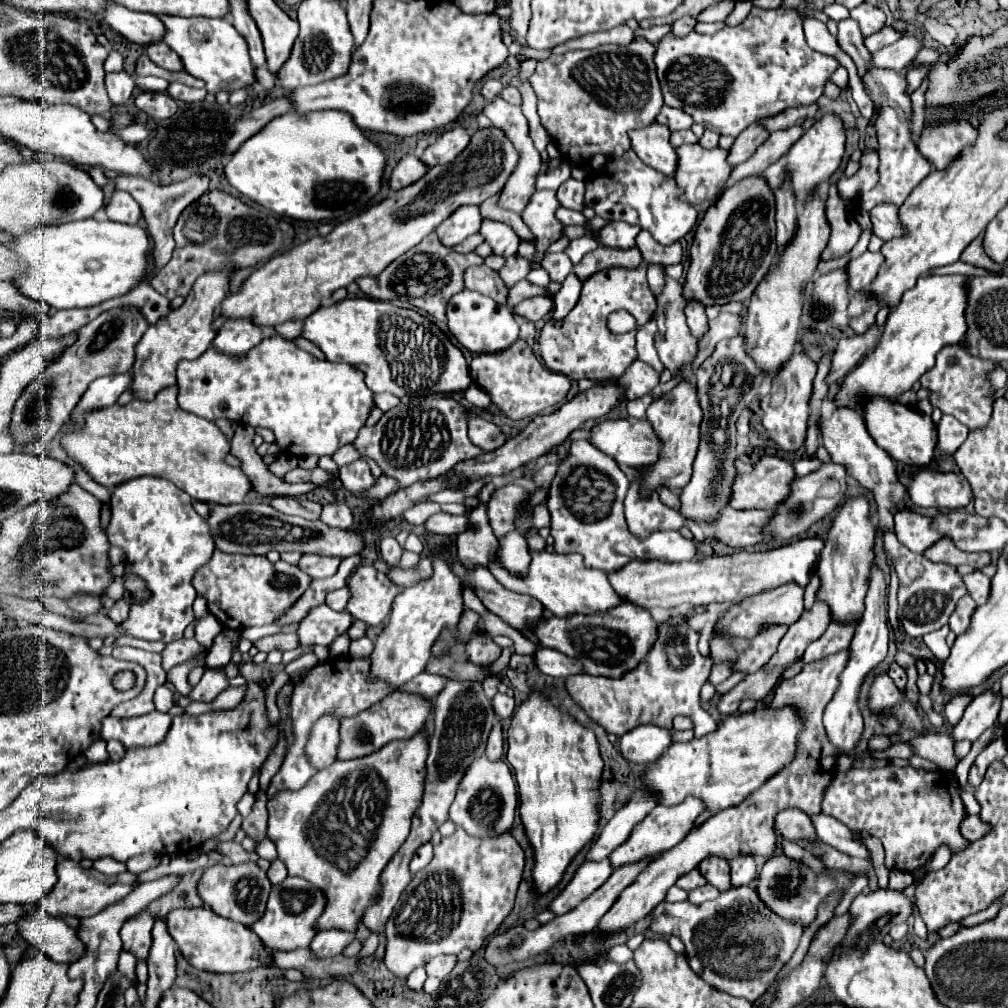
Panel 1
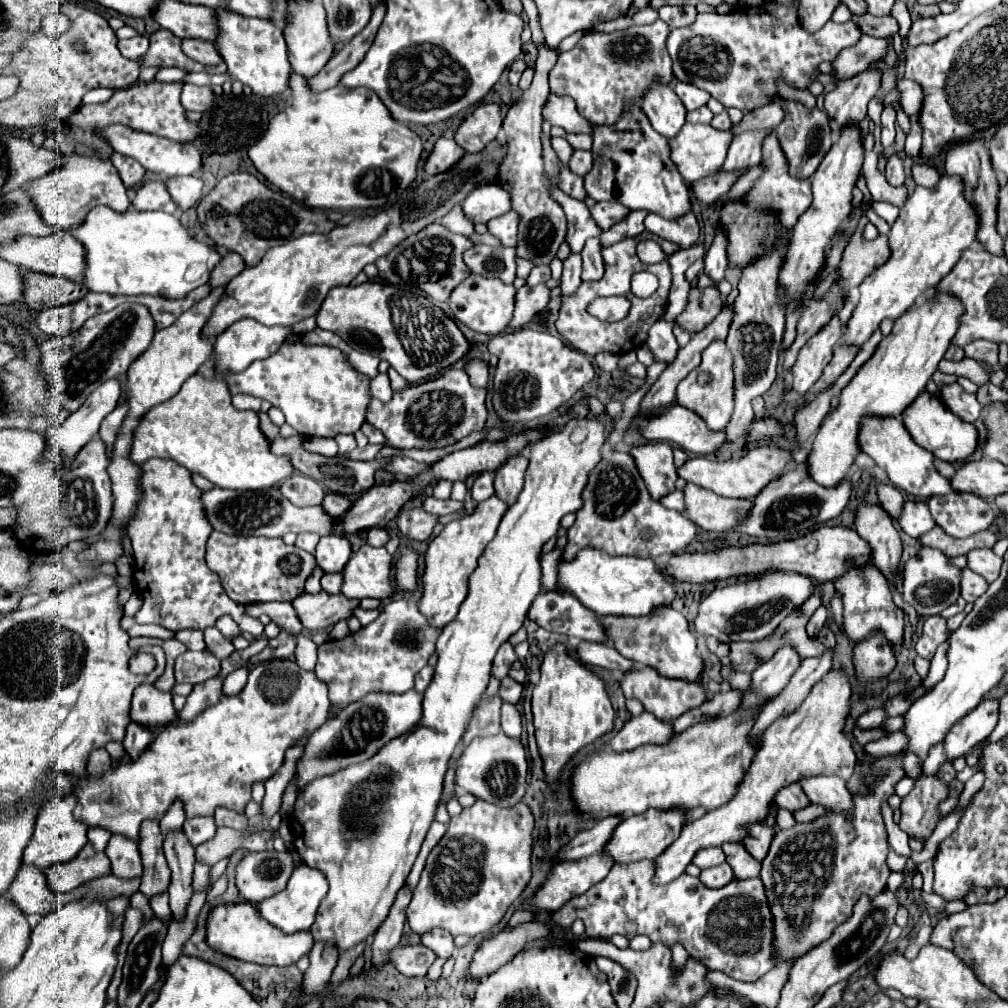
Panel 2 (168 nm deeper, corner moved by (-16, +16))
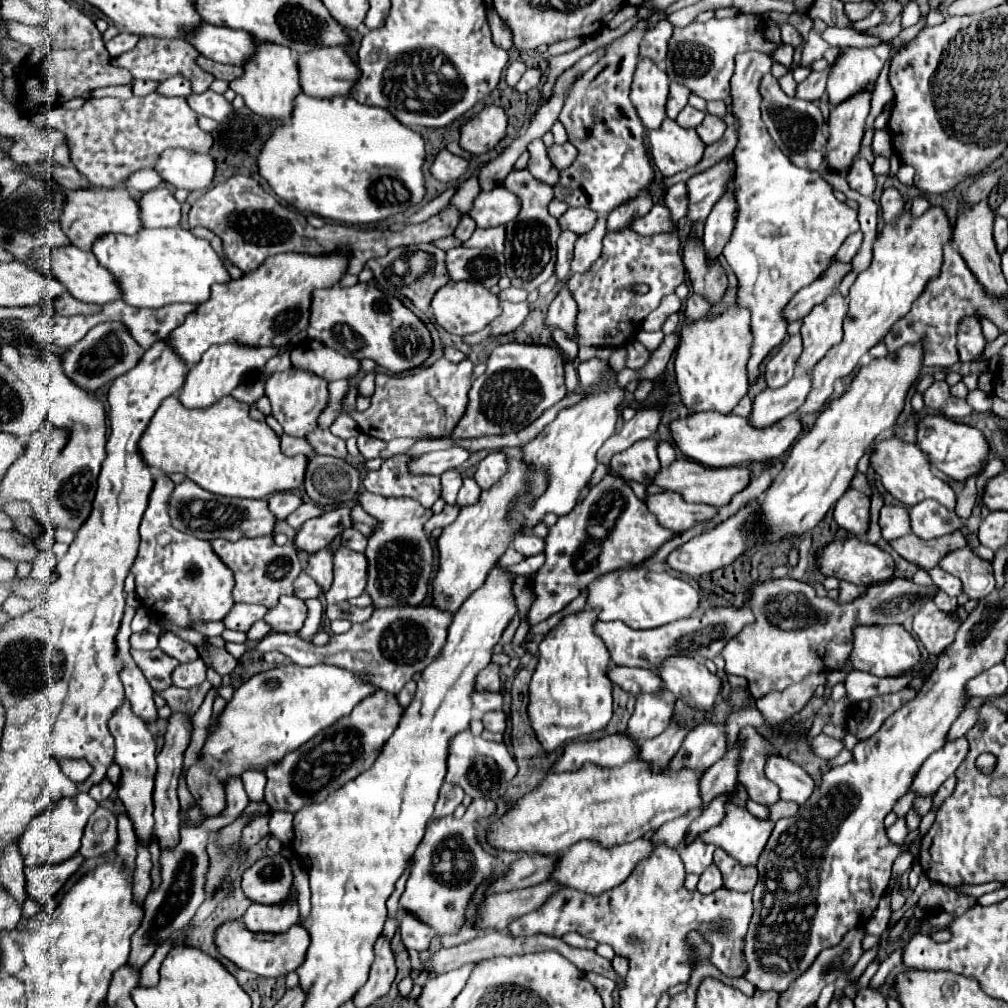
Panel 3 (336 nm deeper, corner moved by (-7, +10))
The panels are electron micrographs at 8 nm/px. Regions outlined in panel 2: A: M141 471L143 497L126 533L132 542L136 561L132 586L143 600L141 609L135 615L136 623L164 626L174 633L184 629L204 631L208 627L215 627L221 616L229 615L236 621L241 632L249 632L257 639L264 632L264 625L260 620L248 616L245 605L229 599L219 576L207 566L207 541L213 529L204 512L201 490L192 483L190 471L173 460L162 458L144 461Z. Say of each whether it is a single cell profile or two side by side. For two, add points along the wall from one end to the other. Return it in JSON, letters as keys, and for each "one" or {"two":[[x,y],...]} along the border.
{"A":"one"}

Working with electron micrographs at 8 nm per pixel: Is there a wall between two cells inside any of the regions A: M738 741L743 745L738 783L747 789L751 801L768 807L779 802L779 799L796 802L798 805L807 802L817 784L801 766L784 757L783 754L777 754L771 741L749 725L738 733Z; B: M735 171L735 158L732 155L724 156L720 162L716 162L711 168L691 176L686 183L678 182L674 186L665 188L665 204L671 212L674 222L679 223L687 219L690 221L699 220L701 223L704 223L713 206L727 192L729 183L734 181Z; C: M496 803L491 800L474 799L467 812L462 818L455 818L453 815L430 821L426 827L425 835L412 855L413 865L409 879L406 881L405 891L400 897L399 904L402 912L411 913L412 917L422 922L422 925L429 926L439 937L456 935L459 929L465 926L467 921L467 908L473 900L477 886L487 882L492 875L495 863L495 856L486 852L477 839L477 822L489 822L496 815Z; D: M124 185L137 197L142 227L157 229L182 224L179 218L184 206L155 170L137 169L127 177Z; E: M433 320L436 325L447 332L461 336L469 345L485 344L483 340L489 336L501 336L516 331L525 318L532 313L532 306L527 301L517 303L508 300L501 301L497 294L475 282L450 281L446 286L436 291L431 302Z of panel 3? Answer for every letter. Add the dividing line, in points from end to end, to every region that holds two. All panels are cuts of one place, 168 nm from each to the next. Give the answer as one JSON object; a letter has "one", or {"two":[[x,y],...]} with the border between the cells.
{"A":{"two":[[776,754],[772,754],[766,760],[764,773],[778,787],[780,798]]},"B":{"two":[[686,183],[686,189],[689,193],[689,209],[686,213],[686,218]]},"C":"one","D":{"two":[[164,185],[160,184],[136,196]]},"E":{"two":[[502,301],[500,303],[501,312],[493,321],[477,332],[461,336]]}}

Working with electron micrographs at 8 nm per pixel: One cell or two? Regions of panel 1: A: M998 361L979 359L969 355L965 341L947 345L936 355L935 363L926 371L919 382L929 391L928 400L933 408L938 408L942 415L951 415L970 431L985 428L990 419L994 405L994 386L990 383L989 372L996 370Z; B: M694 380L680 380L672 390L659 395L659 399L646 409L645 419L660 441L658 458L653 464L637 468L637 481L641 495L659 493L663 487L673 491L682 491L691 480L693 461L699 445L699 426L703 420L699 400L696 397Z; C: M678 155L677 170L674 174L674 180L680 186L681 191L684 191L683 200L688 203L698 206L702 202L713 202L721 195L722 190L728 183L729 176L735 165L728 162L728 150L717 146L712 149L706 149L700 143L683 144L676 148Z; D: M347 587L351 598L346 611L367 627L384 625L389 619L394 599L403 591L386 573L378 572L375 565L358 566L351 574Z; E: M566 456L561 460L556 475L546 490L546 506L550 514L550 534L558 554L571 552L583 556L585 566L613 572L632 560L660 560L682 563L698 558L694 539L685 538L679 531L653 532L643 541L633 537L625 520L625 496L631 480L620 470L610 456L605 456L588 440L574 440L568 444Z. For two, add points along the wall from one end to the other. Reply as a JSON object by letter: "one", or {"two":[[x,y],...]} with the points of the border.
{"A":"one","B":"one","C":"one","D":"one","E":"one"}

